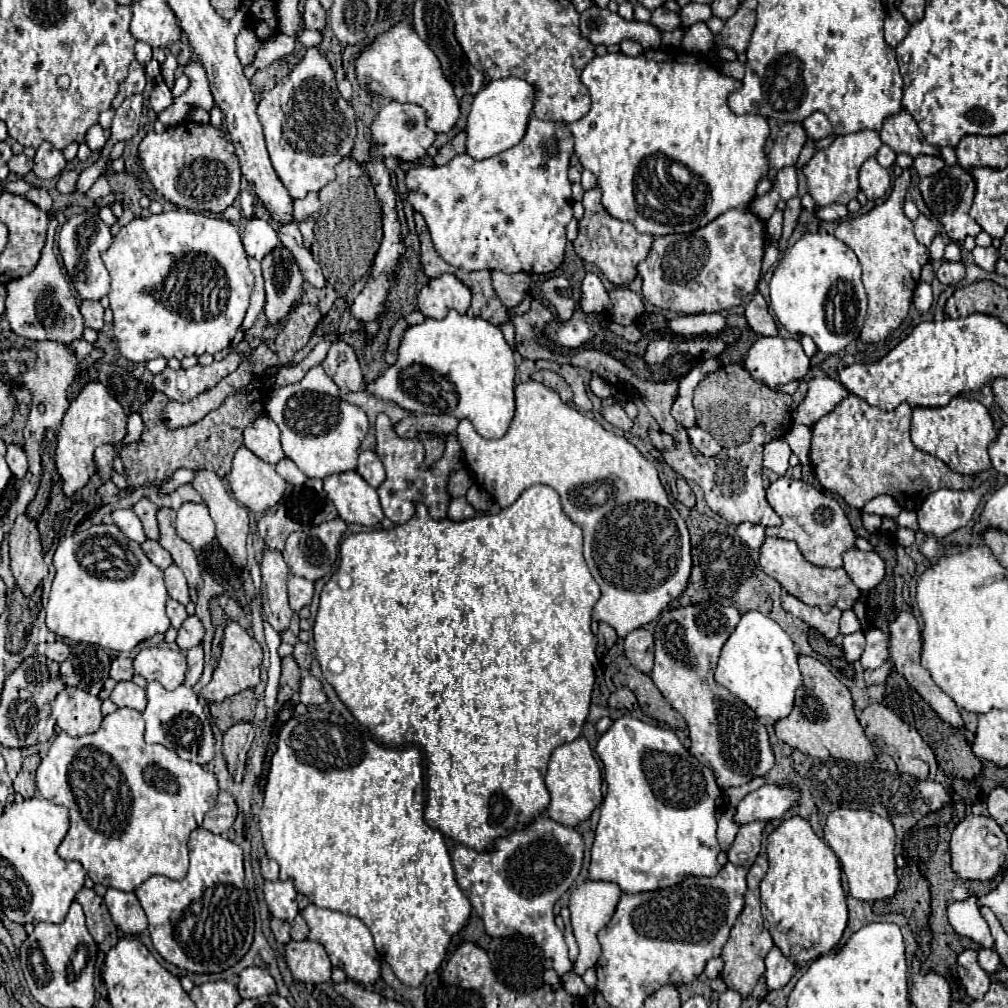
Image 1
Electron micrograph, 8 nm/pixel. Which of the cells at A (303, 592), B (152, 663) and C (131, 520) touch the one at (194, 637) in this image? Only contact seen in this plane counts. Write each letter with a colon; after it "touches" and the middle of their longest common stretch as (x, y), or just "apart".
A: apart
B: touches (179, 649)
C: apart

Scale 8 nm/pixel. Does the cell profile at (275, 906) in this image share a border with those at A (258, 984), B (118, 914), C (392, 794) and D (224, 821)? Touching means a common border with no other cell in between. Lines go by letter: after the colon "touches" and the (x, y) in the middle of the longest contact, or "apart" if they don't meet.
A: apart
B: apart
C: touches (293, 883)
D: apart

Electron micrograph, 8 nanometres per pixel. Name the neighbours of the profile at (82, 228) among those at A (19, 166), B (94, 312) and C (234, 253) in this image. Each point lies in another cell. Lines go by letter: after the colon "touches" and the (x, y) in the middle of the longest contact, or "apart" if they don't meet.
A: apart
B: touches (90, 299)
C: touches (106, 267)

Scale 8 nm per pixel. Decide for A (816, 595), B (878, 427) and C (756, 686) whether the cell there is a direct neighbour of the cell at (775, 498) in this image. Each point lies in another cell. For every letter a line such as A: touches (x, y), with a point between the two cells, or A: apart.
A: touches (802, 553)
B: touches (830, 492)
C: apart

